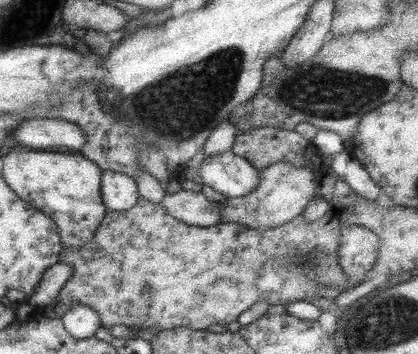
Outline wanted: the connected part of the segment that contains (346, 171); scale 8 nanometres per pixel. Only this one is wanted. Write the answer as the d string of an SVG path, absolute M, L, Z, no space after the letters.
M344 150L330 157L332 159L328 168L338 176L339 180L349 185L350 192L355 197L361 197L365 201L381 198L380 190L359 162L351 158Z

